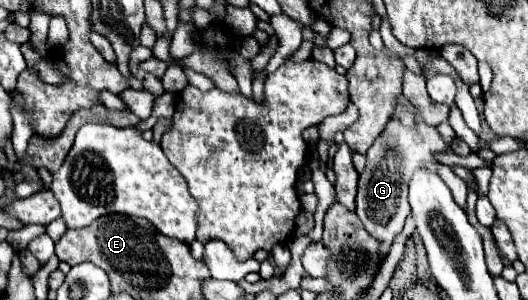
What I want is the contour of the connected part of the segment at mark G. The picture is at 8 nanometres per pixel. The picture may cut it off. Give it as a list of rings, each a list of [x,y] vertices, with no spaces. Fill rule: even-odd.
[[[397,111],[393,113],[389,127],[385,127],[385,135],[373,143],[367,155],[367,167],[359,175],[359,191],[357,191],[357,215],[365,229],[381,241],[381,257],[385,259],[389,253],[389,245],[397,233],[401,233],[403,223],[409,215],[409,203],[407,203],[407,183],[411,179],[411,173],[417,167],[429,167],[431,171],[437,169],[437,161],[433,159],[435,151],[445,151],[449,145],[443,143],[439,133],[425,125],[417,117],[415,129],[405,129],[401,123],[397,123]]]

